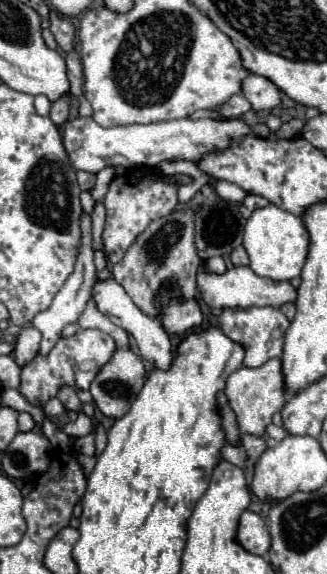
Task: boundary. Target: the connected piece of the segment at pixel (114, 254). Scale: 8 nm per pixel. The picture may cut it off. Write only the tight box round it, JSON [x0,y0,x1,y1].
[102,169,178,265]

